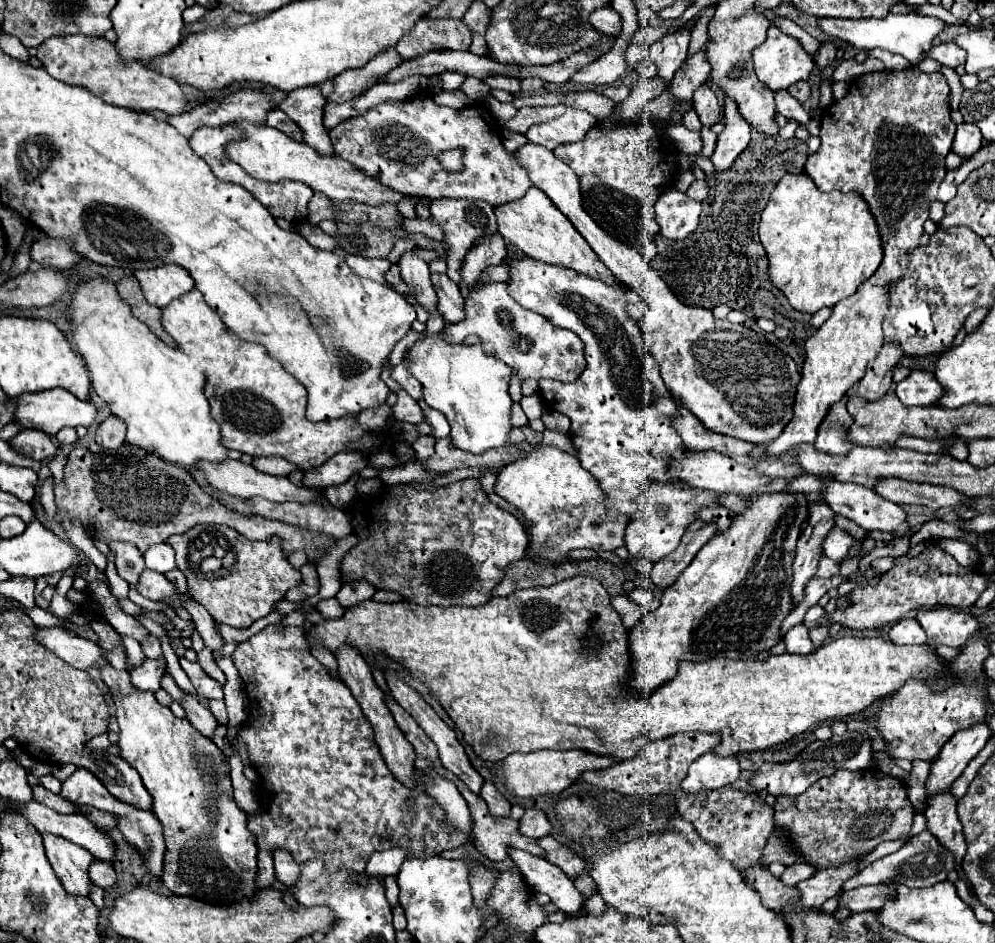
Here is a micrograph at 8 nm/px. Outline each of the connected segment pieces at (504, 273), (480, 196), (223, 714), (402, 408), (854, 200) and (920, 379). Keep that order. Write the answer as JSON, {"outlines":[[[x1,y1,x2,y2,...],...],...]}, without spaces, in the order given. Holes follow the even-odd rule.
{"outlines":[[[505,262,499,266,491,266,481,274,481,282,505,282,505,280,509,280,509,264]],[[413,94,403,102,381,102,357,118,343,120,339,126,335,126,329,132,329,136,335,146,335,154,339,158,355,164,355,168,367,172,367,176,371,176,373,180,379,180,383,186,395,188,401,194,415,194,419,198,431,198,431,200,441,196,469,198,501,206,525,196,527,188,531,186,531,180,527,176,527,170,515,160,515,156,503,148,500,131,500,125,495,122,495,118,487,109,467,106,455,110,449,106,437,106,433,96,429,94],[451,148,465,150,463,172,447,172,437,162,437,154,441,150,451,150]],[[209,700,209,706,211,712,219,725,226,726,228,722,228,716,224,700]],[[399,390,397,392,397,404,393,406,393,416,397,420,403,422,411,422,411,424,419,424,423,422,423,410,419,408,417,400,413,400,407,392]],[[805,172,785,174,761,214,759,238,769,256,769,276,771,282,783,290,789,304,803,312,817,312,821,308,833,308,839,300,851,296,863,280,867,280,883,260,883,246,879,240,879,230,875,216,867,208,867,202,857,192,819,192,815,182]],[[911,370,905,380,897,382,895,394,905,406,931,406,941,398,943,388,931,372]]]}

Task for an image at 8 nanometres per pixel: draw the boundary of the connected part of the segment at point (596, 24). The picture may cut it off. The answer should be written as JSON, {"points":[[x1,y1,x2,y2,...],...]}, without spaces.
{"points":[[603,6,589,16,591,26,601,34,619,34,621,32,621,16,611,6]]}

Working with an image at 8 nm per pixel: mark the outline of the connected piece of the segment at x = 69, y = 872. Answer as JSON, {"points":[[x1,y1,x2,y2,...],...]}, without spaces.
{"points":[[43,832,43,844,51,866,55,868,55,874,63,882,63,888,69,894,87,896,91,882,87,870,95,858,85,848,49,832]]}

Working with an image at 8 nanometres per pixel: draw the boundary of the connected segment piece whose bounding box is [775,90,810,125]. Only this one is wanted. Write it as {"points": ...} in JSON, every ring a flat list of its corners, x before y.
{"points":[[787,90,775,92,775,106,777,106,777,114,781,114,785,118,795,118,803,125,810,121,810,115,801,102,797,98,793,98]]}

